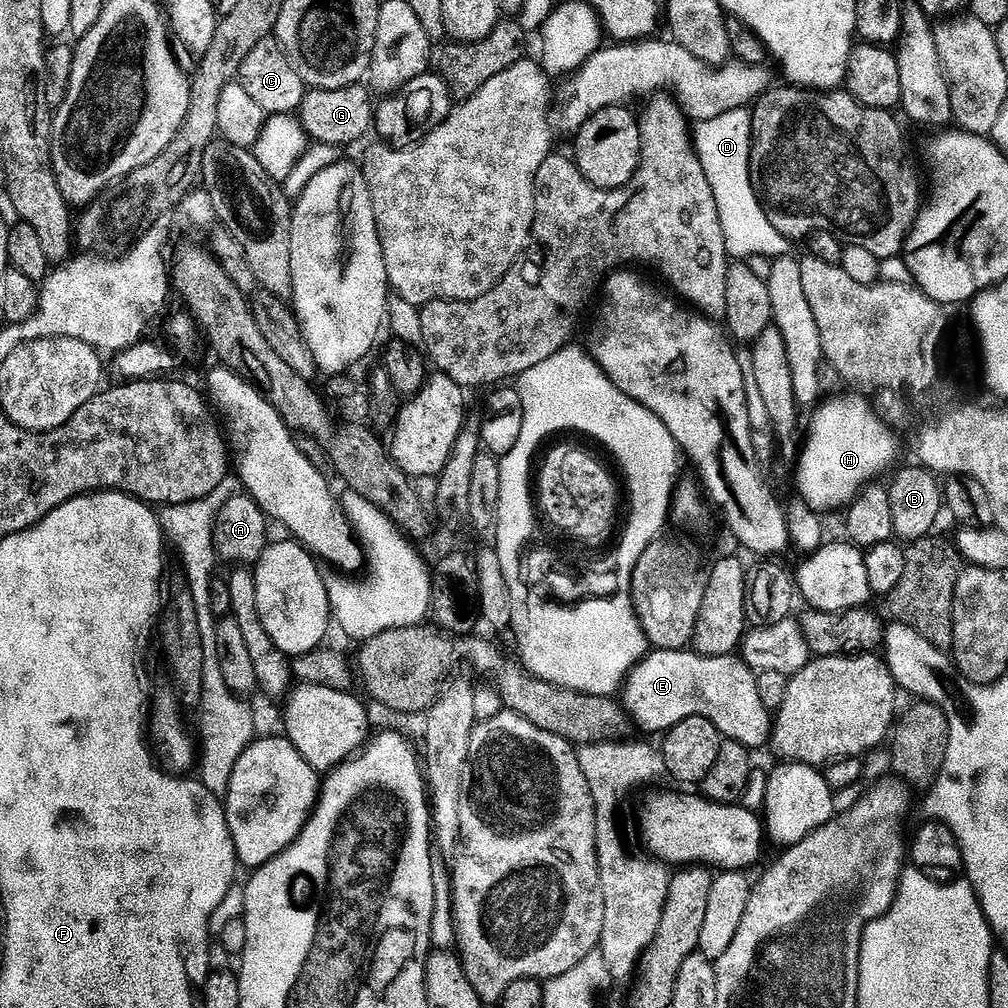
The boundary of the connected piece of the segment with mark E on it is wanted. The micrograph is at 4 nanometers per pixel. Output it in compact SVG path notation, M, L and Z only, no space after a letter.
M655 649L629 672L620 694L620 701L633 725L650 734L663 734L678 722L698 716L711 721L725 739L738 741L749 750L757 750L756 748L762 745L765 747L771 739L772 718L769 709L761 700L760 684L755 680L755 673L741 657L734 654L710 656L691 652L693 651L685 649Z

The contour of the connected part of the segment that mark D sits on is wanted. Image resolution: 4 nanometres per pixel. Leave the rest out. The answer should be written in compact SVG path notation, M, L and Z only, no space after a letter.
M748 108L728 111L718 118L701 121L693 133L693 147L704 163L707 181L714 190L724 244L728 256L746 260L748 256L778 258L787 253L788 242L770 222L754 181L754 155L752 141L755 137L755 119Z

